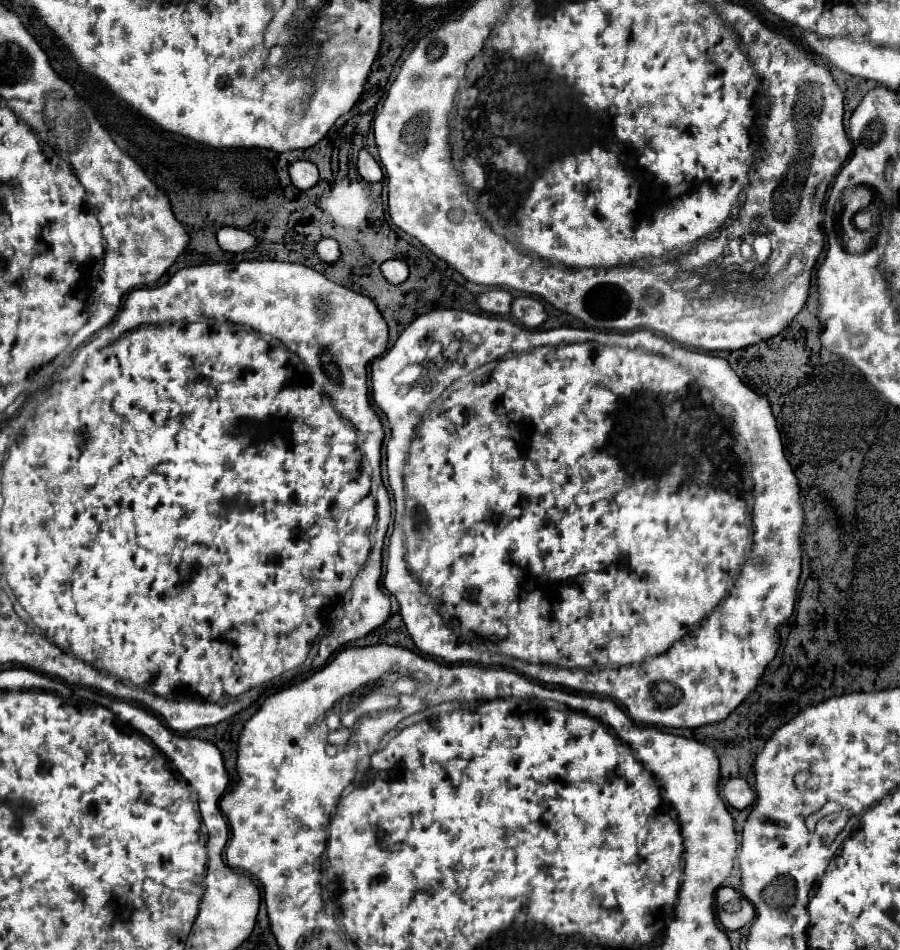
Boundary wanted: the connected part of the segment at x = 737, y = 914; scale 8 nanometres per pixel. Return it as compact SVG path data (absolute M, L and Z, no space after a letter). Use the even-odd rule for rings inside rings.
M719 887L717 889L717 919L729 931L741 929L755 917L753 905L735 889Z

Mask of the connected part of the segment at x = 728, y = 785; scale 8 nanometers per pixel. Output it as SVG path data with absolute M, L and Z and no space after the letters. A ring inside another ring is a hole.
M733 777L723 783L723 797L735 809L745 809L755 801L755 793L743 777Z

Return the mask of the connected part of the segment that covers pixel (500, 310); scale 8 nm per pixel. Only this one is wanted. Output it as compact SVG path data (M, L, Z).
M493 289L493 291L477 297L479 307L491 315L507 315L511 311L511 301L513 301L513 297L505 289Z

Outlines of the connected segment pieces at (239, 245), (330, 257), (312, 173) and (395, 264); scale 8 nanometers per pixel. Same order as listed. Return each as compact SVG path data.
M221 227L217 231L217 243L227 253L241 253L255 245L255 235L237 227Z
M321 239L321 241L315 245L315 253L317 253L319 259L325 261L325 263L335 263L335 261L341 257L339 243L337 243L335 239Z
M295 161L289 165L291 183L297 189L311 189L319 181L319 171L311 161Z
M389 259L381 265L381 273L383 277L393 283L393 285L399 285L403 283L407 277L409 277L409 267L405 261L399 261L399 259Z

